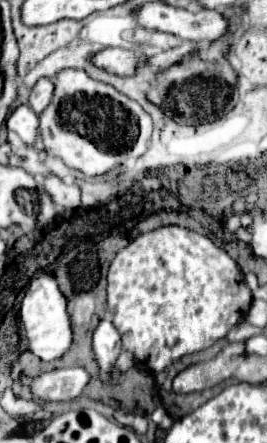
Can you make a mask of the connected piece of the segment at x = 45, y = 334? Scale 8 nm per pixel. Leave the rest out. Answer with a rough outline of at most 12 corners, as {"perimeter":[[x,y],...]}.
{"perimeter":[[50,274],[20,306],[30,352],[56,360],[72,344],[66,298]]}

